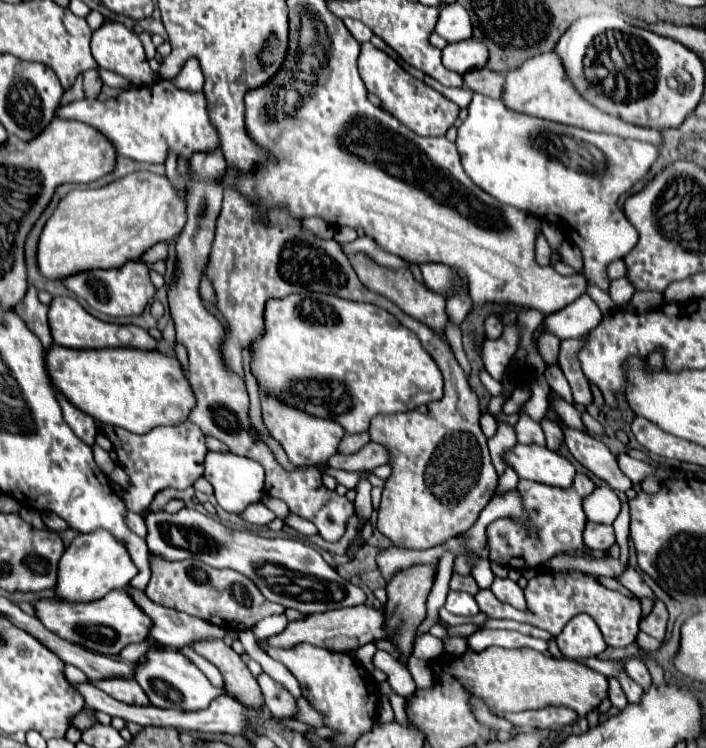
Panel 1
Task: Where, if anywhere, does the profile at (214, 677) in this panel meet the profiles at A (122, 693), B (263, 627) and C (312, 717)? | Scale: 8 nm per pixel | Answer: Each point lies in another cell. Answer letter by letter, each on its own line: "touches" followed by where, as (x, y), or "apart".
A: apart
B: apart
C: apart

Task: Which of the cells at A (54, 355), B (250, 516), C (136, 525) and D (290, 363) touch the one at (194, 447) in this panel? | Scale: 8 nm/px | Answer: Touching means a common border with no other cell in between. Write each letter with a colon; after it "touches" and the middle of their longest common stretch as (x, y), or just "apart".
A: touches (138, 433)
B: apart
C: touches (133, 512)
D: apart

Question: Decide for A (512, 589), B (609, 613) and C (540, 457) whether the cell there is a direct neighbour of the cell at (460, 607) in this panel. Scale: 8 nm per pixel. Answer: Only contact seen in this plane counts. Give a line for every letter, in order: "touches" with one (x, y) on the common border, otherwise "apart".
A: apart
B: touches (477, 604)
C: apart

